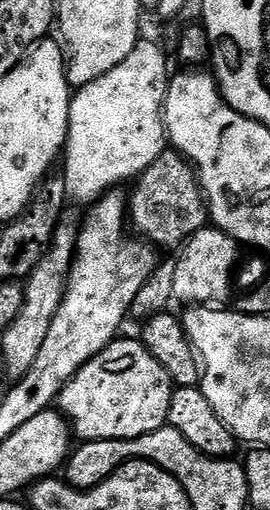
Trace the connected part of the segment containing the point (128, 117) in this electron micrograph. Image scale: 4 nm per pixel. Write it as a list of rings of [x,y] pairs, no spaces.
[[[141,39],[114,71],[72,93],[62,176],[73,206],[91,206],[123,181],[139,178],[166,152],[164,100],[169,80],[167,55],[154,42]]]

